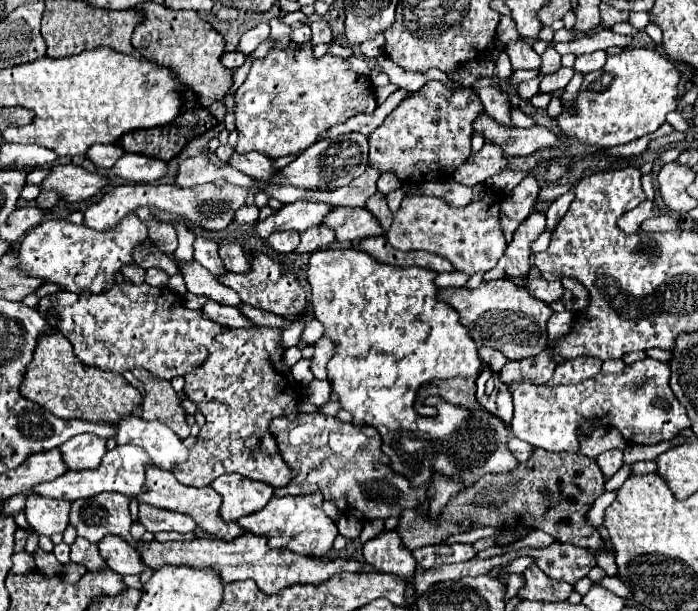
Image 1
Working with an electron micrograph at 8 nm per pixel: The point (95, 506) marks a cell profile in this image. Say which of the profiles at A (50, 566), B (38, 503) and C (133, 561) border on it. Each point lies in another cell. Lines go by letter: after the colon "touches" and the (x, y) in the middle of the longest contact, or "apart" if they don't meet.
A: apart
B: touches (69, 513)
C: touches (121, 537)

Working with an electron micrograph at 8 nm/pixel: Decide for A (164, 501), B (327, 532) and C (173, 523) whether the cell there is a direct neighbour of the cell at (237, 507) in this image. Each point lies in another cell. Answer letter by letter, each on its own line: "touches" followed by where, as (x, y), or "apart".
A: touches (220, 506)
B: touches (256, 511)
C: apart

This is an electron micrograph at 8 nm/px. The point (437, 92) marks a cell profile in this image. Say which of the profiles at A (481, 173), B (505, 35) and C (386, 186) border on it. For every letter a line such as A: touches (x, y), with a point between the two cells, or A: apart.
A: touches (460, 165)
B: apart
C: touches (396, 174)

